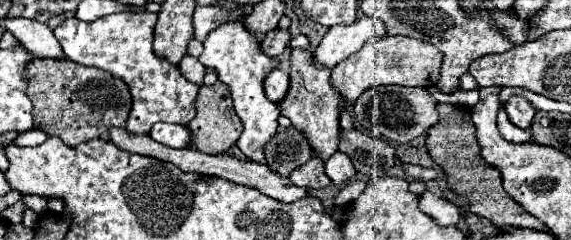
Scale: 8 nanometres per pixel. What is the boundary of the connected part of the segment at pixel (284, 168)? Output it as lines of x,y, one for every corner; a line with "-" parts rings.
287,127
277,131
277,135
265,145
267,167
281,177
289,177
289,173
313,157
313,149
309,141
297,127

